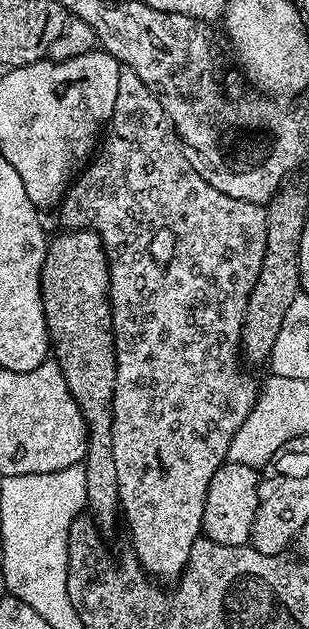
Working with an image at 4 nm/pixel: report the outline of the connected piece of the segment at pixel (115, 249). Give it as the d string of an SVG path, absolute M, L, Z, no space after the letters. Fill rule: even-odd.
M122 66L119 72L119 96L115 96L115 112L108 120L103 141L92 161L78 173L66 190L59 213L65 230L94 230L101 237L105 254L109 258L109 306L113 309L113 351L117 354L117 375L113 381L111 452L115 452L115 476L119 476L119 510L123 515L124 525L125 522L129 525L129 534L133 537L137 565L146 575L165 584L176 583L185 570L191 548L202 533L201 521L211 476L215 476L215 472L227 461L232 438L247 419L258 395L258 379L253 379L244 370L246 367L242 362L241 329L247 312L247 300L255 288L255 282L259 280L263 256L267 252L265 211L266 207L262 203L235 200L235 196L227 196L219 192L219 188L211 188L211 184L207 184L207 180L203 180L203 176L199 176L199 172L191 168L163 104L159 104L147 84L143 84L143 80L139 80L139 76L131 72L131 68Z

